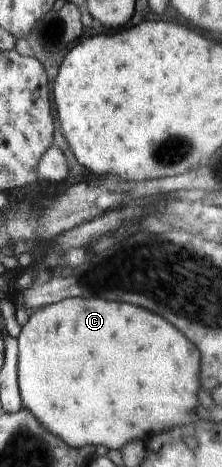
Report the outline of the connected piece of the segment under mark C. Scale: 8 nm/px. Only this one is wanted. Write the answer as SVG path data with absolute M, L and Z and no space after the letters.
M67 298L57 303L47 305L30 312L27 323L21 327L16 338L18 343L18 387L23 408L33 413L33 417L45 427L49 433L57 435L63 443L75 448L103 445L107 449L122 449L122 447L149 435L159 435L161 431L171 431L175 427L185 427L197 423L195 411L200 404L197 399L201 383L201 355L197 347L186 339L181 331L171 327L163 317L129 303L113 303L113 301L97 298Z

